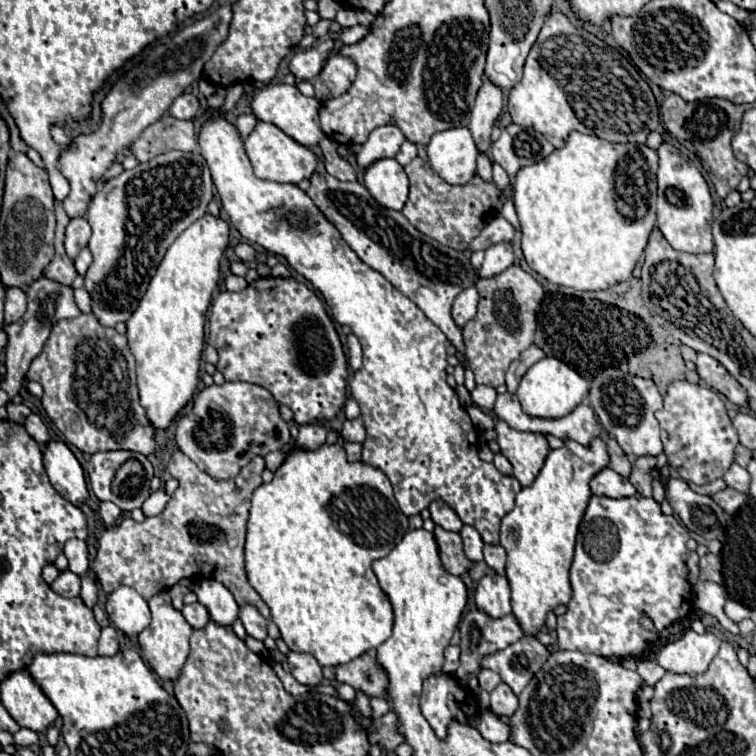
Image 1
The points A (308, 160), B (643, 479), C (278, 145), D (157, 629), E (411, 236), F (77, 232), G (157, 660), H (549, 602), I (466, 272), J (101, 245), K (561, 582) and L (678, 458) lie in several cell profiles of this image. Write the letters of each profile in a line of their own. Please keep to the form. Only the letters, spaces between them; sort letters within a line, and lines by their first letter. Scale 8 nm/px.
A C
B
D G
E I
F
H K
J
L

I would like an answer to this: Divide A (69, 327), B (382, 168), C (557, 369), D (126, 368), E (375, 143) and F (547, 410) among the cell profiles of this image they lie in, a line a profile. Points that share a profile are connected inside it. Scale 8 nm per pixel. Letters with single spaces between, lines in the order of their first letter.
A D
B
C F
E

